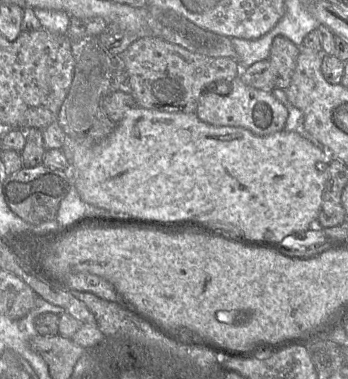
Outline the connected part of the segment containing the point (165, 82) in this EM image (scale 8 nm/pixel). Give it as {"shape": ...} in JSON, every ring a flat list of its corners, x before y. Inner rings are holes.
{"shape":[[162,37,139,38,118,57,124,63,131,94,137,106,163,112,196,113,199,97,209,85,221,80,231,83,241,73,241,68,236,60,229,57,209,57,196,54]]}

